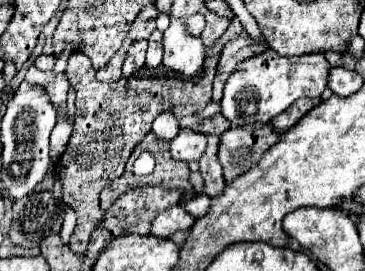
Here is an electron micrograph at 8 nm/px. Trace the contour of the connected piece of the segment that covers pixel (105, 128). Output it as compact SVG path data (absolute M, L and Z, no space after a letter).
M237 17L231 19L227 33L221 37L221 43L213 47L213 55L207 51L205 69L197 79L119 79L115 83L101 83L95 79L95 69L87 55L71 53L67 61L65 75L69 85L75 89L75 131L67 145L67 151L57 161L55 171L63 181L63 201L77 213L75 230L71 236L71 251L75 255L83 255L89 245L91 233L103 221L103 211L99 207L101 189L113 179L121 177L125 171L125 163L135 149L135 145L151 131L153 119L163 111L177 113L177 119L201 111L211 101L211 85L217 67L217 55L227 41L243 33L243 25Z

